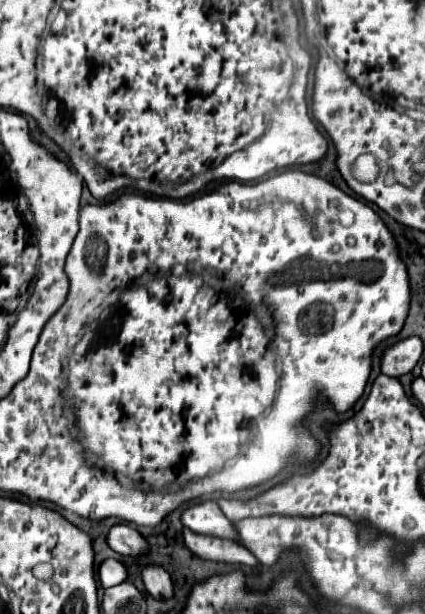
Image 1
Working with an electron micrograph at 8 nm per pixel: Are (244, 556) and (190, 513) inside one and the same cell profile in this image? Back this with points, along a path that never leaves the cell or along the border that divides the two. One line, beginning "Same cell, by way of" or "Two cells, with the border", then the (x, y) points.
Two cells, with the border (184, 529), (192, 530), (195, 534), (214, 536), (217, 538), (234, 540), (235, 542), (240, 543)

